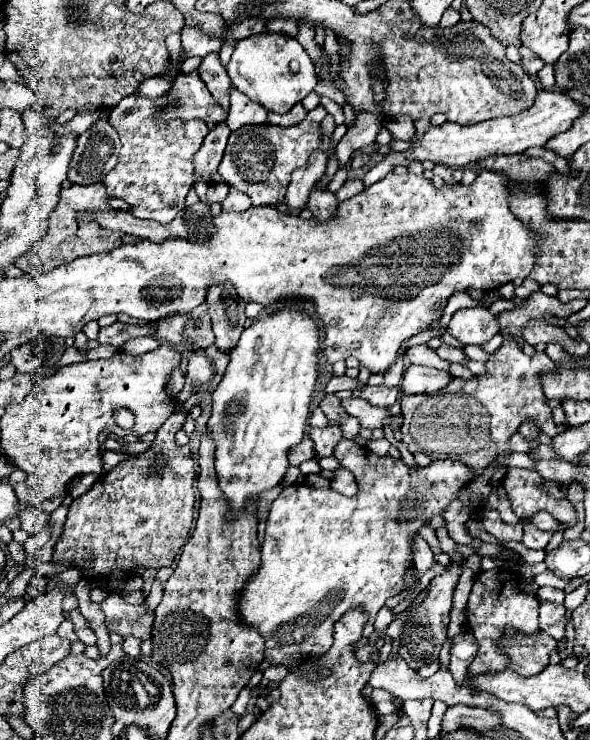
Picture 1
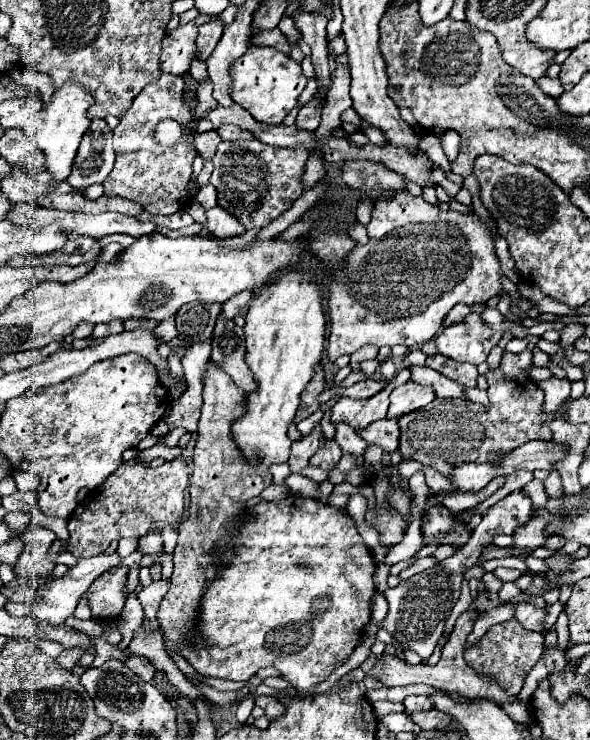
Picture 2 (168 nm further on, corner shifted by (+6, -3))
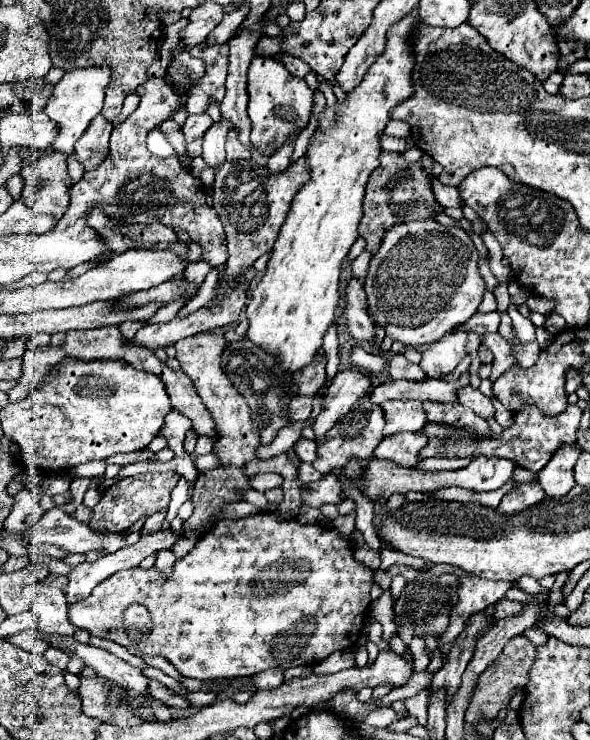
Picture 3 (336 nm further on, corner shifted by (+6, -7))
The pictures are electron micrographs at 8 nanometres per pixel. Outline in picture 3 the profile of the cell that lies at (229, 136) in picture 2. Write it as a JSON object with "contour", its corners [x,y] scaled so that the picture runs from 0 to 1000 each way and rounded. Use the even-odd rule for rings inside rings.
{"contour":[[[392,174],[385,182],[385,218],[402,218],[402,215],[422,215],[425,204],[412,199],[402,188],[402,180]]]}

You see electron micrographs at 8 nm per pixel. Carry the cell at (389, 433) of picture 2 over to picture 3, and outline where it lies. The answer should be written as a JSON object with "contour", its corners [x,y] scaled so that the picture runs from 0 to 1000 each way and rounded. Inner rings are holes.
{"contour":[[[676,585],[659,593],[649,593],[646,601],[636,607],[639,620],[659,620],[683,631],[703,631],[714,623],[710,609],[724,601],[724,585]]]}

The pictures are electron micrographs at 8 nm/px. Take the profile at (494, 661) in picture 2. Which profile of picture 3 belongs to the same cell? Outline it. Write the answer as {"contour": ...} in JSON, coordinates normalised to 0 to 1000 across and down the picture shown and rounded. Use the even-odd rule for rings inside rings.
{"contour":[[[876,858],[876,861],[863,864],[853,882],[815,909],[805,939],[802,939],[798,953],[795,953],[792,964],[788,964],[788,974],[792,977],[808,977],[808,974],[839,972],[846,958],[859,950],[869,931],[893,926],[893,915],[897,915],[897,904],[900,904],[903,893],[907,893],[907,872],[897,864],[890,864],[886,858]]]}

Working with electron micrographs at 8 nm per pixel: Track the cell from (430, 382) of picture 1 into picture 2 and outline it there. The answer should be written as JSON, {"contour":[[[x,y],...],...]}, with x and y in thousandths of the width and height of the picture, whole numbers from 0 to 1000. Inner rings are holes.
{"contour":[[[690,515],[686,520],[669,523],[663,528],[663,547],[659,547],[656,564],[673,566],[693,555],[727,547],[734,539],[737,539],[737,528],[731,528],[731,523],[717,523],[703,515]]]}

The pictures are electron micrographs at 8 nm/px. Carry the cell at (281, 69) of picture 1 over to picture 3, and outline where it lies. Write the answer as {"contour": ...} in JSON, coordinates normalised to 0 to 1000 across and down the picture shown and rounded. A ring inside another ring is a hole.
{"contour":[[[429,77],[422,88],[419,123],[422,123],[419,150],[429,166],[425,193],[446,209],[463,209],[486,188],[493,188],[497,182],[507,182],[520,172],[527,161],[527,147],[531,147],[531,123],[514,107],[497,104],[480,91],[480,85],[469,85],[469,80]]]}

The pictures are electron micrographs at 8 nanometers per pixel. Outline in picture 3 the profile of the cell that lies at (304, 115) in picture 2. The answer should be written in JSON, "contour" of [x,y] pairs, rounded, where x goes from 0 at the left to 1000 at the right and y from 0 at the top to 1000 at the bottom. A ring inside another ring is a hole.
{"contour":[[[649,204],[646,226],[636,228],[625,239],[615,285],[619,291],[608,301],[608,318],[619,323],[619,336],[636,345],[636,339],[642,339],[646,334],[649,315],[659,312],[669,301],[693,301],[697,296],[734,296],[754,282],[737,272],[727,239],[710,218],[690,218],[676,207]]]}

